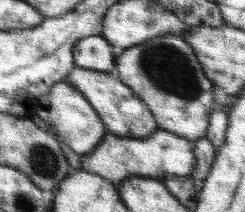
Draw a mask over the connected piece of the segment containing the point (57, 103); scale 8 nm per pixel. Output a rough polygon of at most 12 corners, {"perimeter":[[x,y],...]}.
{"perimeter":[[66,79],[34,113],[81,157],[108,135],[98,112]]}

